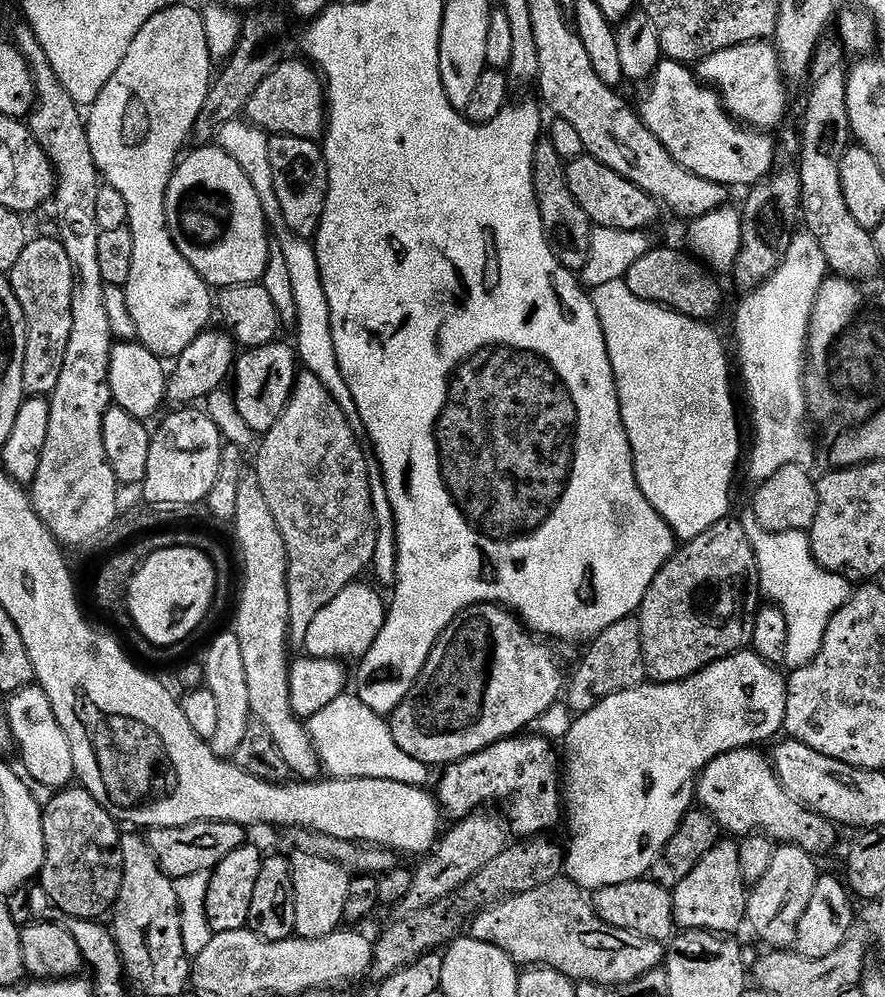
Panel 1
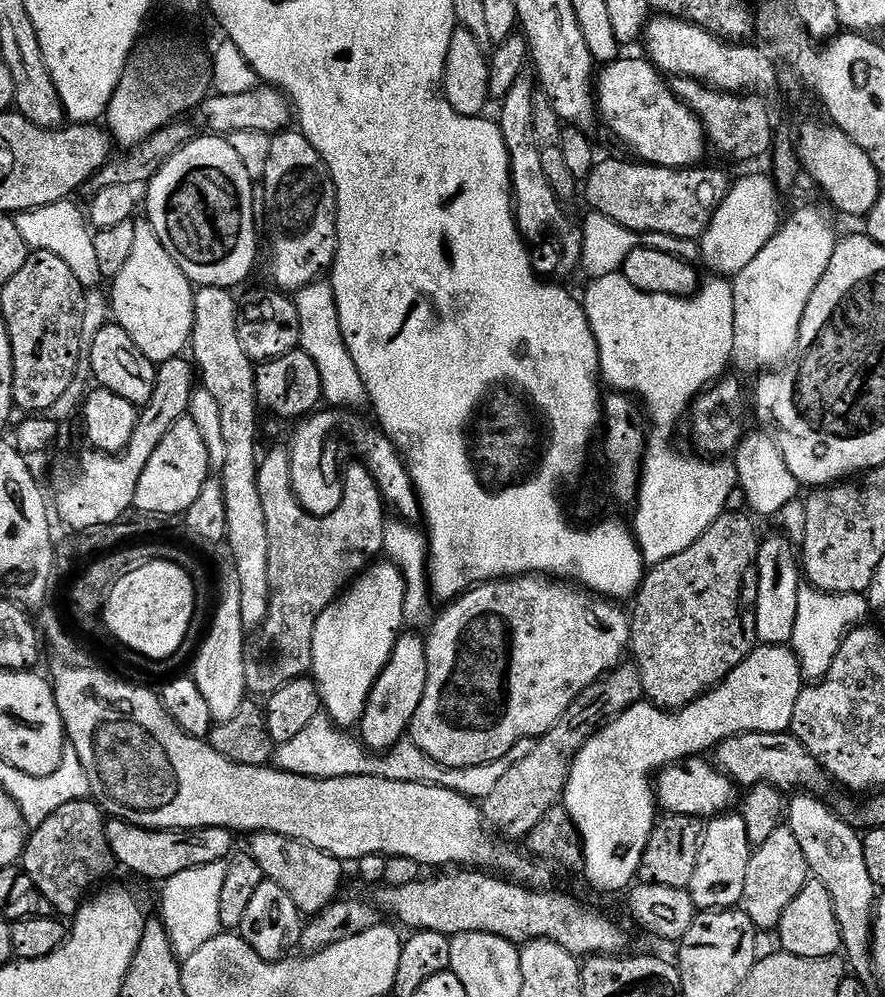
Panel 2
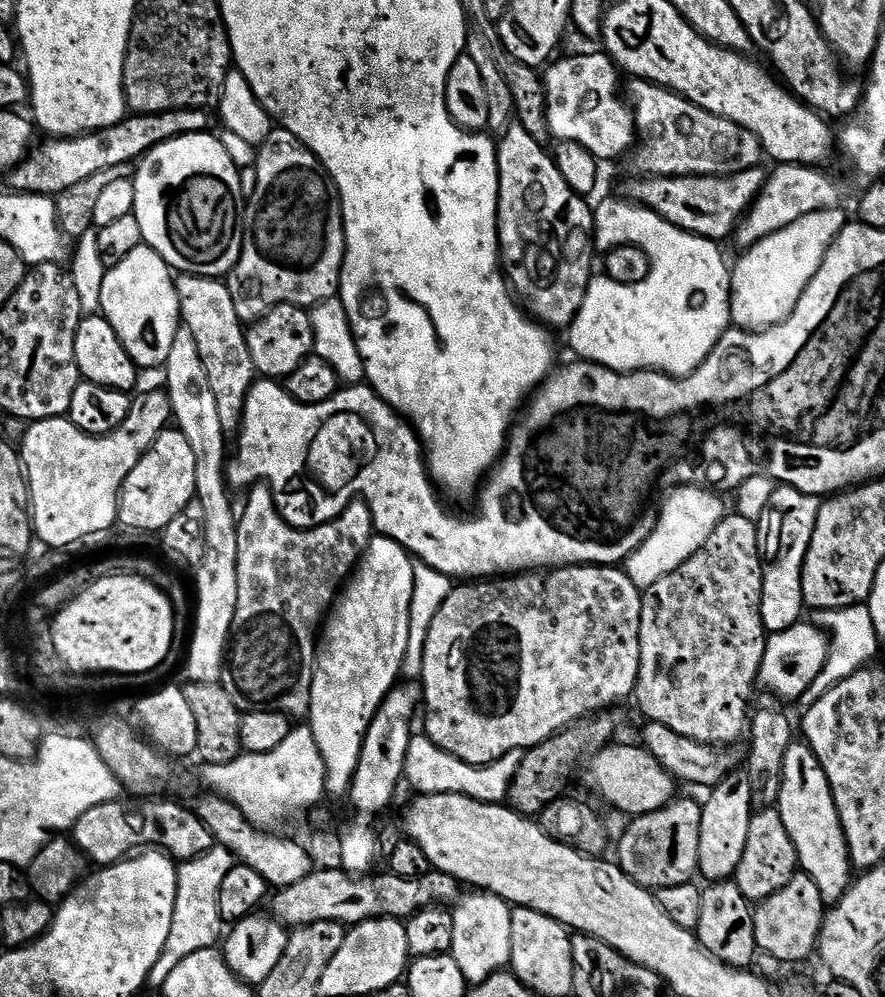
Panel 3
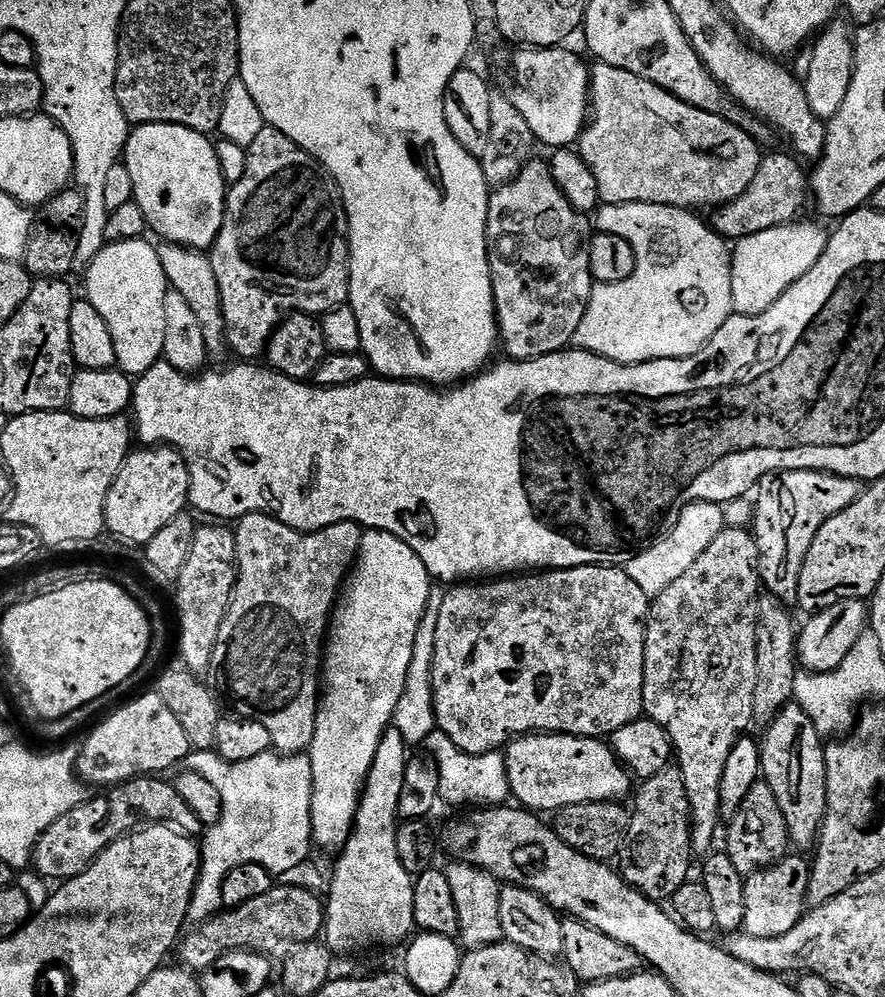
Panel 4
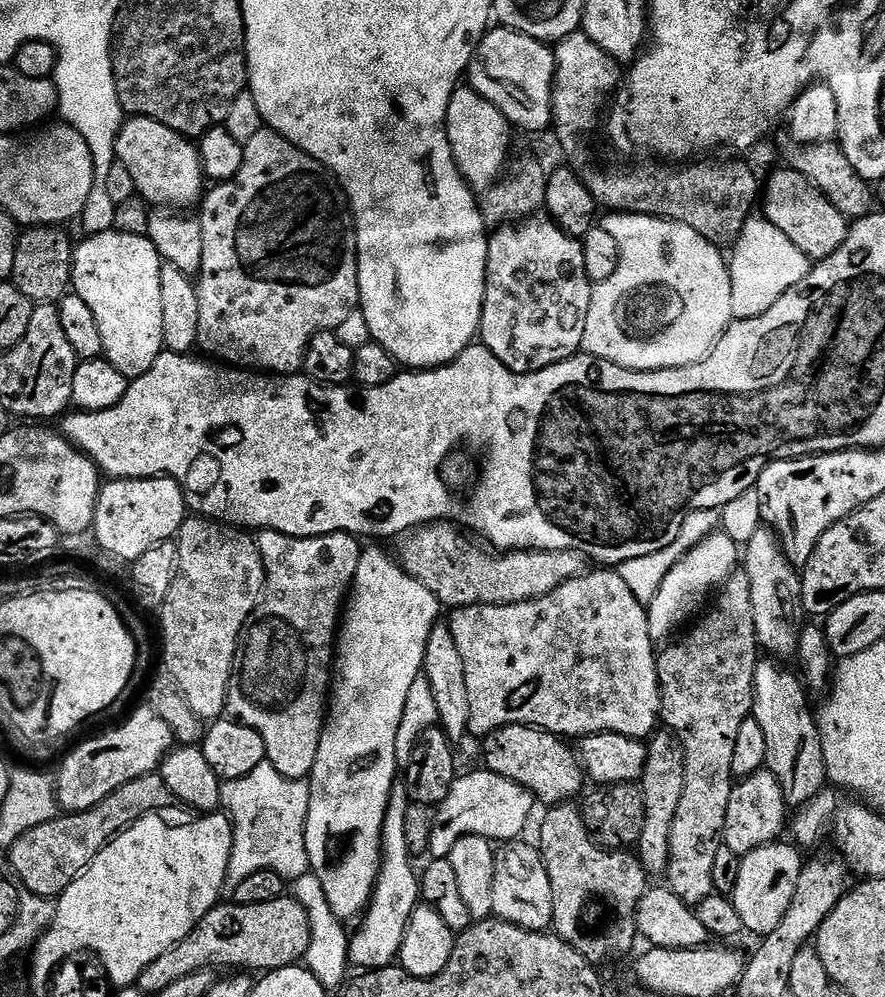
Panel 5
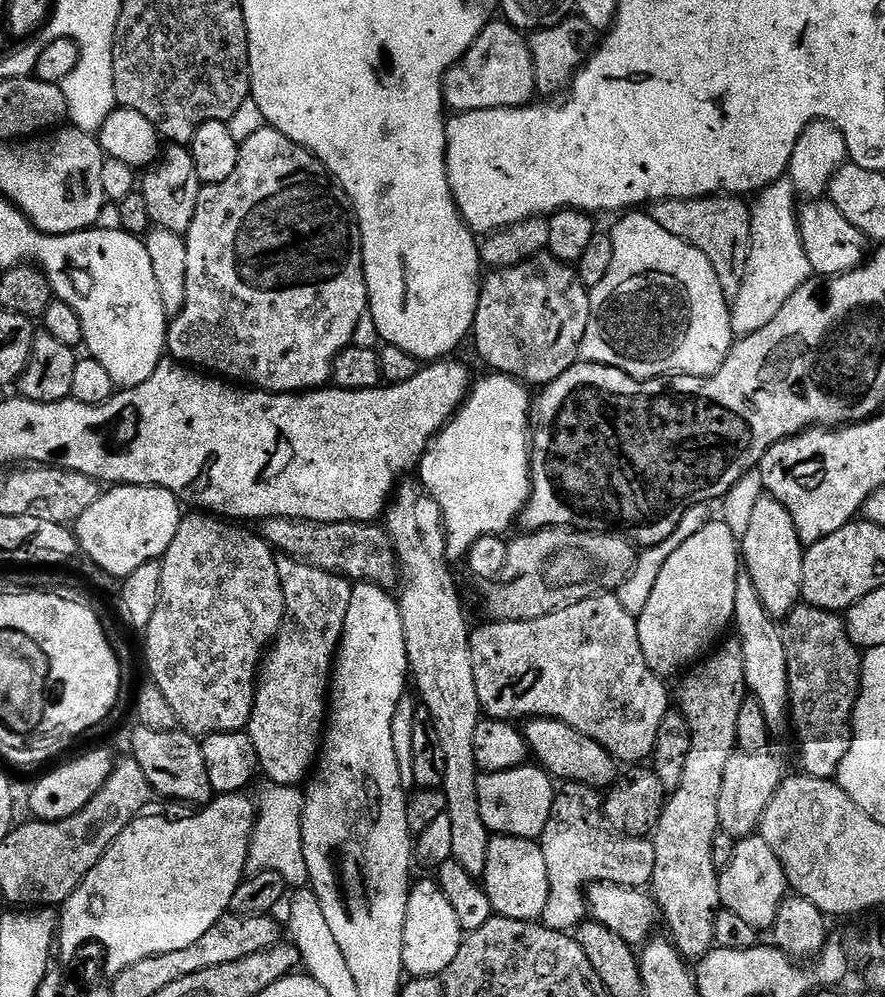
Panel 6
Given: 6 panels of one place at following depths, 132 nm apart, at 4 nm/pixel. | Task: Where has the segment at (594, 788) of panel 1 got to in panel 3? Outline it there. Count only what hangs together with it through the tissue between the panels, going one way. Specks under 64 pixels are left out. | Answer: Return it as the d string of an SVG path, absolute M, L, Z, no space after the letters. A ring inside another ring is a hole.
M801 622L781 632L771 633L767 642L758 677L759 687L777 692L784 700L799 701L800 696L810 690L814 678L818 678L826 666L830 651L828 633L815 623Z

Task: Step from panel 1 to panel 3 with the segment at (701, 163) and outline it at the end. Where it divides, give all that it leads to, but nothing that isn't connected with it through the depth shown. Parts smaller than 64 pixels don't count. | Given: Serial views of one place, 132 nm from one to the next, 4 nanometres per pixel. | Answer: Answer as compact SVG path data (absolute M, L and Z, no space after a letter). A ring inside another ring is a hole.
M597 50L597 52L588 52L585 56L568 56L565 60L559 60L549 63L546 68L548 73L544 72L542 76L545 102L548 106L548 125L553 137L557 141L573 140L586 146L586 150L590 150L590 154L594 154L600 162L616 160L619 156L626 155L627 152L629 155L638 140L636 118L632 114L631 107L625 103L622 96L622 101L620 101L620 96L616 93L620 80L616 77L618 68L612 57Z

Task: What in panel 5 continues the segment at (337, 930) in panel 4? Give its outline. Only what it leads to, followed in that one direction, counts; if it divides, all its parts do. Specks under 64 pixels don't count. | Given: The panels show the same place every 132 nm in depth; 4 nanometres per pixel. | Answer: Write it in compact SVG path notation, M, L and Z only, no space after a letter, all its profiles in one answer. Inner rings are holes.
M393 784L384 825L381 828L382 859L376 888L372 891L372 901L359 921L360 929L356 933L353 931L348 941L348 959L355 967L357 964L360 967L357 969L360 970L386 968L397 963L408 923L421 903L420 878L417 869L412 869L414 860L406 846L406 810L409 803L406 784Z

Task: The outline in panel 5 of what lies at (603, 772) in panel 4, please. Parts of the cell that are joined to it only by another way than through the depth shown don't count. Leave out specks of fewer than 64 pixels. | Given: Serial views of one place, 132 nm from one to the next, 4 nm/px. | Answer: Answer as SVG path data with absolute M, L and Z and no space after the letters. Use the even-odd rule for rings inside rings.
M511 724L494 730L483 737L484 764L489 772L498 774L526 791L531 792L544 806L555 806L575 801L576 795L586 785L586 773L580 765L579 755L567 739L546 732L542 728L531 728L525 724Z

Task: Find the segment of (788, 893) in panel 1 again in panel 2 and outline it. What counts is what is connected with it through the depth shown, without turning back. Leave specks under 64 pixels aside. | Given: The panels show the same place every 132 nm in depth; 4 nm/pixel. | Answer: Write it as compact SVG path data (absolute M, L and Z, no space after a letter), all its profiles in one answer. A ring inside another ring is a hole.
M781 826L752 853L750 866L746 866L746 890L742 890L740 899L742 909L750 916L757 930L779 929L786 906L790 906L790 902L794 902L794 898L802 894L809 878L806 854L802 854L802 846L798 846L798 838L794 838L791 828Z

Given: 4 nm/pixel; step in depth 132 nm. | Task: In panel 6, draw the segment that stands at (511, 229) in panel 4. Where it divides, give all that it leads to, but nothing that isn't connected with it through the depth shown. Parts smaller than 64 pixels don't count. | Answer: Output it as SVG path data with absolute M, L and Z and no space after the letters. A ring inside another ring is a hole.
M551 254L531 256L526 262L489 271L480 285L480 301L470 333L476 352L493 373L511 376L525 385L543 386L562 378L580 360L580 343L590 322L590 290L580 281L571 264L563 264Z

